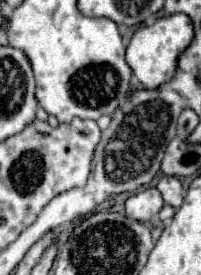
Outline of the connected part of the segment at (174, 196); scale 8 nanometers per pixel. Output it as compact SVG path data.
M163 175L157 183L157 189L161 191L165 203L169 203L173 207L179 207L183 203L183 187L181 187L181 181L177 177Z

